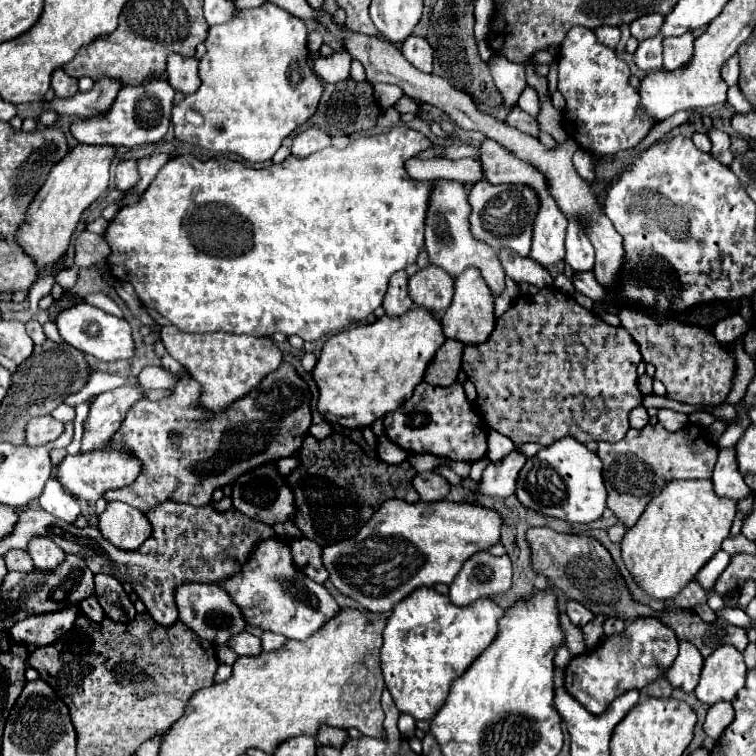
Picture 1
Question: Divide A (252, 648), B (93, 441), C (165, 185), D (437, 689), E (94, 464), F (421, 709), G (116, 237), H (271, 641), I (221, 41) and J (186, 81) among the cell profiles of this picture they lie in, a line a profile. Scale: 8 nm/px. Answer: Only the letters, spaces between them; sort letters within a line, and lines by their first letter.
A
B
C G
D F
E
H
I
J

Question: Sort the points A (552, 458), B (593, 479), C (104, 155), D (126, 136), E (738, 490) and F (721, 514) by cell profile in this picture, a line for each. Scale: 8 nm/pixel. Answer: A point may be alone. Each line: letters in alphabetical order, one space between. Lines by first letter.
A B
C
D
E
F

